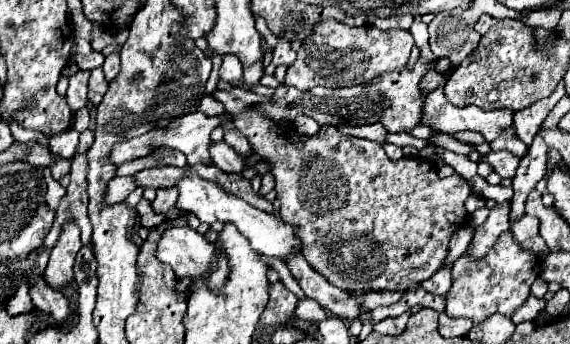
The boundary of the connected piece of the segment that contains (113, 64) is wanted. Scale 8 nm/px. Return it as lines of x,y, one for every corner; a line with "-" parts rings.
119,50
111,52
107,58
105,58
105,64
103,64
103,72
105,72
105,78
107,82
119,74

